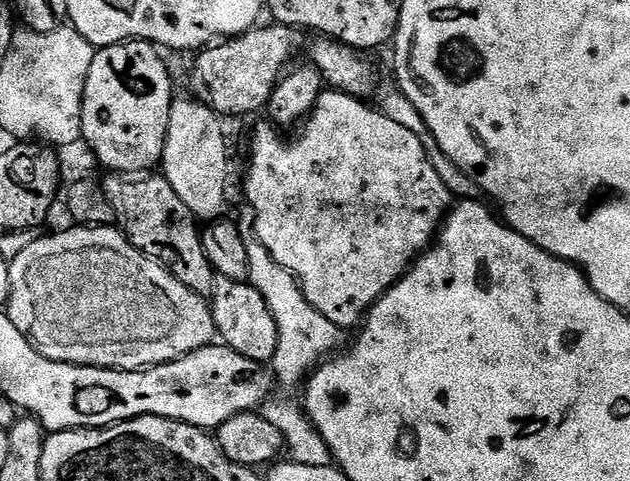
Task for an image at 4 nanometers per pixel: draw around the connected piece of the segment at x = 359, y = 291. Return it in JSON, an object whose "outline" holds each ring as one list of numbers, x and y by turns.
{"outline":[[323,90,310,118,301,124,297,132,299,135,295,139,281,139,278,136,281,134,269,122,263,121,254,131,250,164,246,167,246,180,242,183,243,189,246,190,245,206,251,207,256,213,256,233,260,245,264,245,268,253,272,253,272,261,276,261,276,265,288,269,288,273,294,275,307,301,317,311,324,313,324,317,328,317,332,325,343,329,354,326,357,328,369,315,370,308,377,299,410,270,414,260,433,244,452,206,448,185,442,180,440,173,432,169,432,161,428,161,428,153,424,153,422,139,416,137,416,133,412,133,410,129,404,129,404,125,392,121,392,117,388,117,381,109,374,108,373,111,366,103,368,102,346,95,342,91]]}

